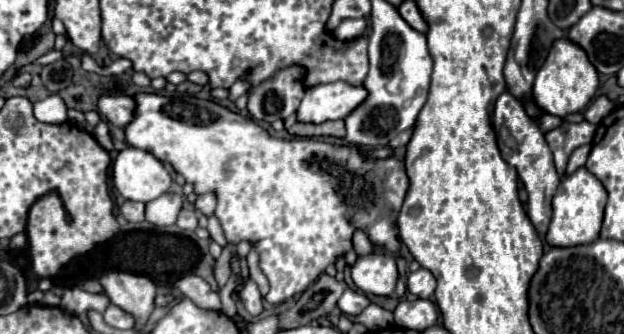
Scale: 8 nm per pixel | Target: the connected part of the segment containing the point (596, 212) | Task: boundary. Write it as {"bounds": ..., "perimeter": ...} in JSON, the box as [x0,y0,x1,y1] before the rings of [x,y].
{"bounds":[546,167,606,247],"perimeter":[[[580,167],[574,175],[566,177],[558,193],[552,199],[554,215],[546,233],[546,241],[550,247],[570,247],[570,245],[588,245],[600,237],[600,225],[604,217],[604,205],[606,205],[606,189],[604,185],[586,169]]]}

